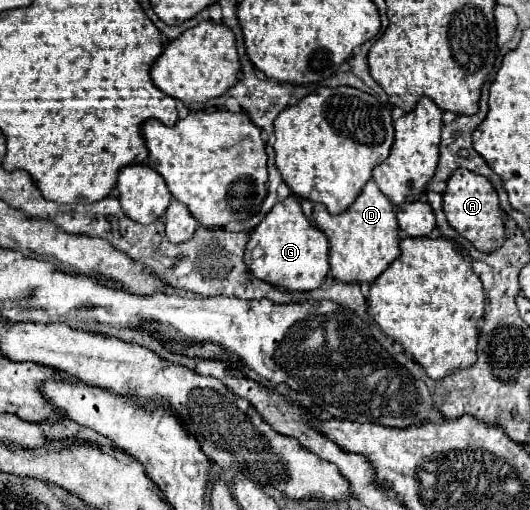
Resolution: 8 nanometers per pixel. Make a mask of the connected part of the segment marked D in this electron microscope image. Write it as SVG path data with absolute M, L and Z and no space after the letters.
M369 180L355 202L341 214L329 214L325 206L313 206L315 226L329 238L329 262L335 280L341 282L373 282L399 256L399 226L393 204Z

